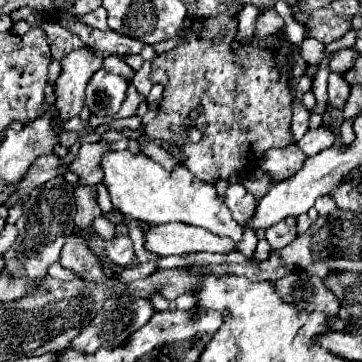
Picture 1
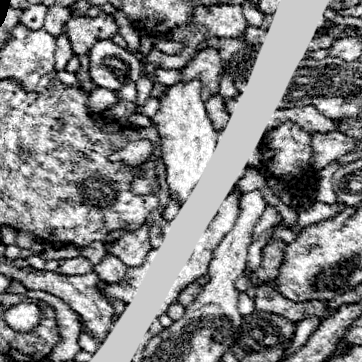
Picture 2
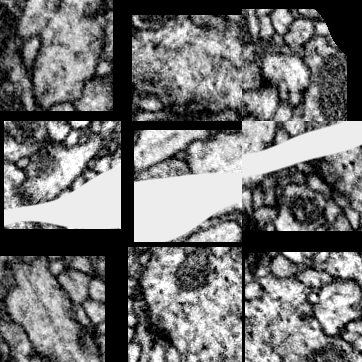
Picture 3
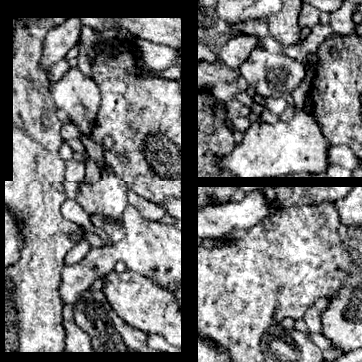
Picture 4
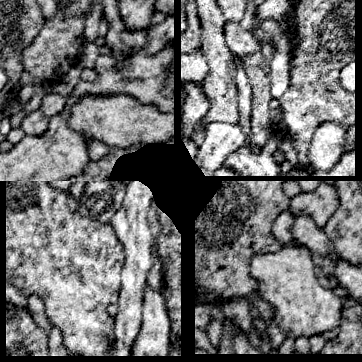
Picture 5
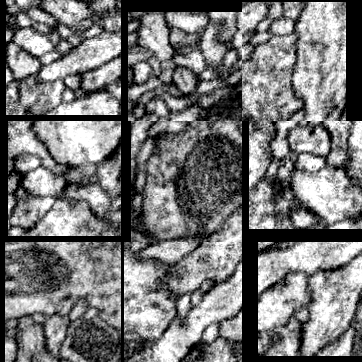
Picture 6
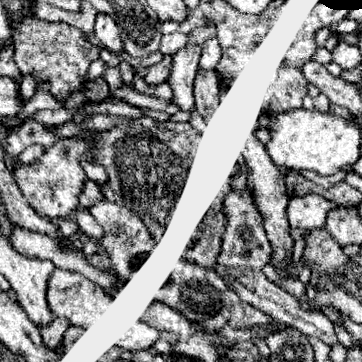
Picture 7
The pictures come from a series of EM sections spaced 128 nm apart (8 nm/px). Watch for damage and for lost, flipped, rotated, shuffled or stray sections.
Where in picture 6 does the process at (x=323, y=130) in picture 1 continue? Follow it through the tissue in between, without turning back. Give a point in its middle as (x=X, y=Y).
(x=315, y=139)

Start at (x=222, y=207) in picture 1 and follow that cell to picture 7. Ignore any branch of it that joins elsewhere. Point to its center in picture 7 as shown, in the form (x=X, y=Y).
(x=301, y=140)

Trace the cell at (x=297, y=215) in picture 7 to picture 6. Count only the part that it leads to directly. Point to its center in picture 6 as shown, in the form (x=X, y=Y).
(x=93, y=195)

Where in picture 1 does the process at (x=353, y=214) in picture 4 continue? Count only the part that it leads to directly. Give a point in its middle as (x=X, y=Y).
(x=22, y=144)

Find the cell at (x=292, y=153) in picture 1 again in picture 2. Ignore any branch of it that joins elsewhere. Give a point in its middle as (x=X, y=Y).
(x=112, y=269)

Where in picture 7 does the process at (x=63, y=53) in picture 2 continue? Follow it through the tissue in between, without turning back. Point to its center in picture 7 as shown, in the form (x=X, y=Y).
(x=157, y=74)

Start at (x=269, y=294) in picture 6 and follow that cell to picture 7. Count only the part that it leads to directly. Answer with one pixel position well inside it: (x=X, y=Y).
(x=71, y=295)

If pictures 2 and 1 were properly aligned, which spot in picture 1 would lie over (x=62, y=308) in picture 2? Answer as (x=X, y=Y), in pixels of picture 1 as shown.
(x=346, y=150)

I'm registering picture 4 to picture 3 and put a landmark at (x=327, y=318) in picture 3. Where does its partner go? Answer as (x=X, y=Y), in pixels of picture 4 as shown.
(x=236, y=3)

